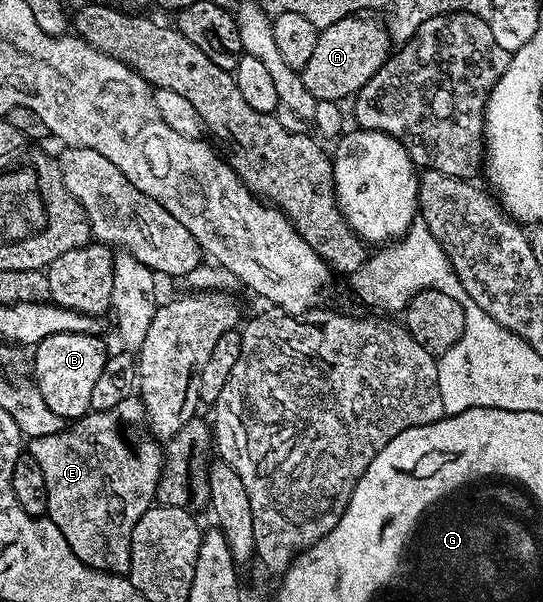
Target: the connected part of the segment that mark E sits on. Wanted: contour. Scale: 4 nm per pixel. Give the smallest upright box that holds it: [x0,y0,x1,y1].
[27,394,163,575]

